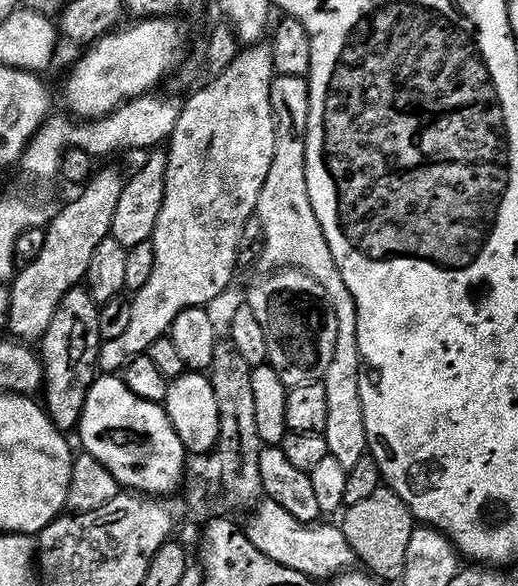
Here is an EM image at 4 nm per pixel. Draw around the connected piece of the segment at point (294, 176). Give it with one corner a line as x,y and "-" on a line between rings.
277,76
272,79
272,87
270,88
270,104
274,112
274,120
276,121
276,143
274,144
274,160
270,164
270,172
266,176
266,184
262,184
262,192
260,199
256,205
256,214
260,219
262,228
264,229
264,249
260,251
260,260
258,263
259,269
264,269
264,272
275,272
278,270
300,270
304,274
309,274
316,283
318,283
324,290
324,295
327,296
329,304
332,305
332,310
336,313
338,320
338,344
334,352
334,360
330,364
330,368
326,368
326,376
322,380
326,388
326,401
327,401
327,415
326,428
324,429
323,436
328,445
328,453
334,459
338,460
338,464
342,464
342,468
349,470
354,468
354,464
358,464
358,460
362,460
368,454
368,433
366,432
366,420
362,416
362,392
360,391
360,372
362,369
362,359
360,356
360,349
358,348
358,312
356,311
356,301
350,292
350,288
346,288
346,280
342,280
342,272
338,268
338,264
334,260
334,252
330,252
330,244
326,240
326,236
322,232
322,228
318,224
318,216
312,207
310,200
310,192
308,191
308,181
306,180
306,140
308,139
308,121
310,120
310,88
308,87
307,78
299,78
298,76

